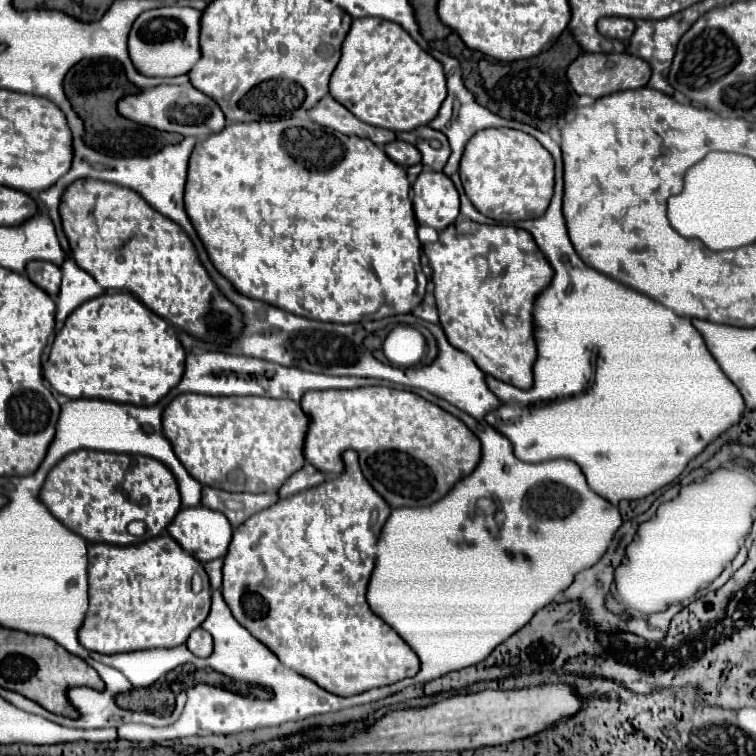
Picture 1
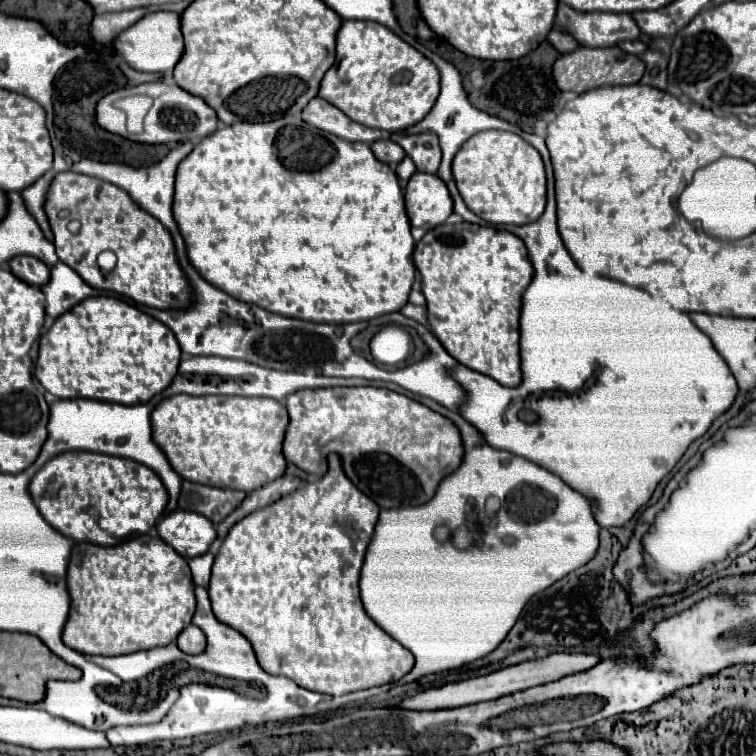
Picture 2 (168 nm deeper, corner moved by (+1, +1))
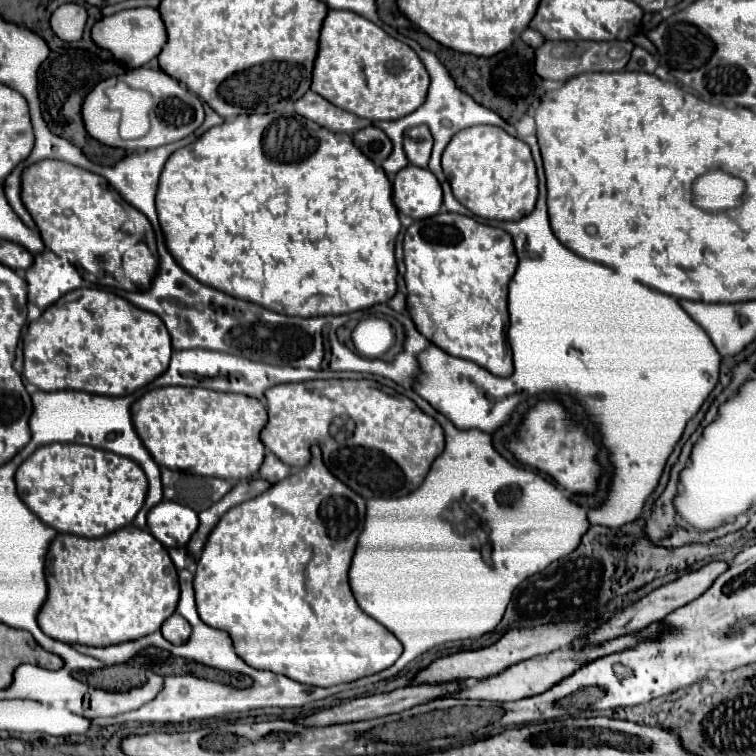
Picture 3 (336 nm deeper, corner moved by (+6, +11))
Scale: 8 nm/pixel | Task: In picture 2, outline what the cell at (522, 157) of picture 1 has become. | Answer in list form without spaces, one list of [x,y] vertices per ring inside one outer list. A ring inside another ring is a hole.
[[[478,132],[452,160],[452,176],[466,206],[490,224],[530,224],[546,206],[546,172],[536,148],[512,132]]]

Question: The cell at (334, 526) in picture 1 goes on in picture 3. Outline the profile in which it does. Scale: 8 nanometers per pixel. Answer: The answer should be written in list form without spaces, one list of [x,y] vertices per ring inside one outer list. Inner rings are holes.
[[[313,446],[311,454],[313,454],[311,462],[305,468],[301,468],[301,470],[289,474],[285,480],[273,484],[273,488],[269,488],[269,492],[263,492],[261,496],[257,496],[257,500],[247,500],[245,504],[239,504],[237,508],[231,508],[219,520],[217,528],[213,528],[213,532],[211,532],[203,552],[201,552],[201,558],[197,560],[197,574],[195,574],[193,586],[195,586],[195,600],[197,600],[197,610],[199,610],[201,620],[205,624],[213,626],[213,628],[229,632],[231,638],[233,638],[237,654],[249,666],[289,676],[289,678],[293,678],[295,682],[301,682],[301,684],[327,688],[327,686],[335,686],[335,684],[343,684],[343,682],[353,682],[357,678],[377,674],[377,672],[393,666],[397,662],[397,658],[401,656],[403,646],[385,626],[381,626],[377,620],[373,620],[371,616],[367,616],[359,608],[359,604],[357,604],[357,600],[351,592],[351,586],[349,586],[349,566],[351,566],[351,558],[353,558],[353,552],[355,552],[355,546],[357,546],[357,538],[363,530],[363,520],[365,520],[365,498],[359,496],[357,492],[353,492],[347,484],[341,484],[341,480],[337,480],[329,472],[329,468],[323,464],[321,448]]]

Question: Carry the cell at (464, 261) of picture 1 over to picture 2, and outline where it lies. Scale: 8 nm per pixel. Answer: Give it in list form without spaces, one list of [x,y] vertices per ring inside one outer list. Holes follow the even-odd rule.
[[[468,222],[442,224],[434,230],[428,230],[422,240],[416,242],[414,264],[422,276],[422,294],[426,298],[430,330],[446,348],[446,352],[452,354],[456,362],[494,378],[502,386],[518,386],[522,382],[518,348],[520,298],[534,274],[524,242],[506,230],[496,230],[492,226]]]

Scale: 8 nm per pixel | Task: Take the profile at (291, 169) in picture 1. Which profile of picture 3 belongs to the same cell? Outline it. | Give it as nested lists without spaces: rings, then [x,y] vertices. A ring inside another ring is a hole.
[[[241,114],[233,120],[225,120],[219,126],[209,128],[199,140],[189,146],[179,148],[167,160],[159,190],[157,190],[157,214],[161,220],[161,228],[165,232],[167,248],[171,256],[177,260],[185,272],[193,278],[209,284],[229,296],[237,296],[273,312],[285,312],[289,316],[325,316],[325,314],[349,314],[357,310],[371,308],[375,304],[387,302],[397,292],[397,262],[395,262],[395,242],[401,232],[399,212],[393,204],[393,188],[387,180],[387,174],[381,166],[373,164],[355,144],[349,134],[329,132],[321,128],[317,122],[303,118],[299,114]]]

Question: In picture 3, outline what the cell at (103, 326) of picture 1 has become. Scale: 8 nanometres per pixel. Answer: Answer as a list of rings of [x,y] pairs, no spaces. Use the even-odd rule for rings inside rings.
[[[79,288],[61,296],[57,304],[51,304],[47,310],[43,310],[39,320],[29,322],[23,338],[23,352],[23,374],[39,390],[85,390],[91,394],[125,396],[159,378],[169,366],[173,348],[169,332],[157,314],[141,310],[113,292]]]

